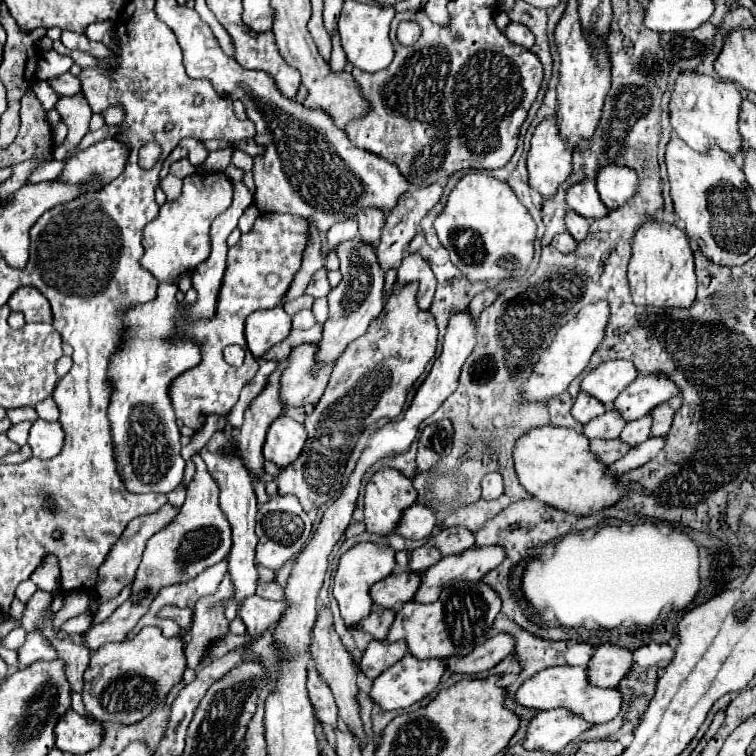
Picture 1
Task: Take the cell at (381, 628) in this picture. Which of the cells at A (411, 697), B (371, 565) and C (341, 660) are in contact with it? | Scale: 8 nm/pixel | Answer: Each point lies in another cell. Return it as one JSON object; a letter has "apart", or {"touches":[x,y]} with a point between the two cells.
{"A":"apart","B":{"touches":[365,617]},"C":"apart"}

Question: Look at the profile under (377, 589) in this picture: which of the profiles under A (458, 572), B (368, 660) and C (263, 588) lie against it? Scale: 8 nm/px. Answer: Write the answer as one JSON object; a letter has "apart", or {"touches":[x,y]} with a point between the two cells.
{"A":{"touches":[417,587]},"B":"apart","C":"apart"}

